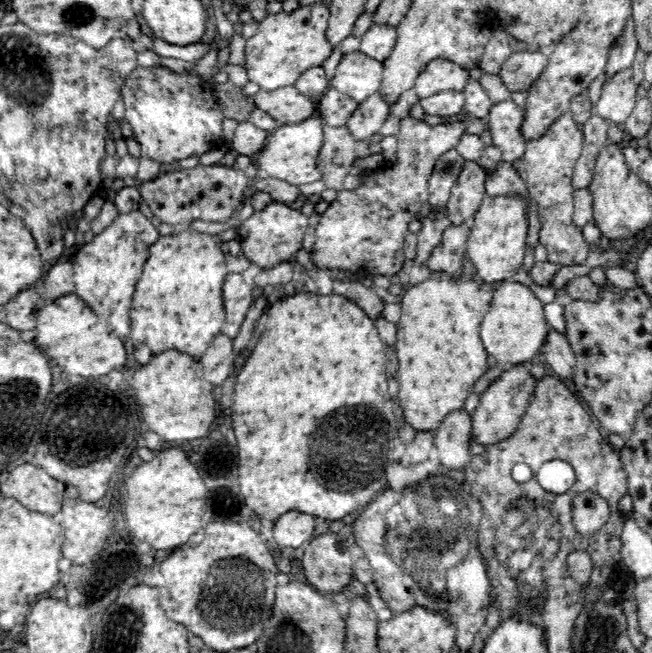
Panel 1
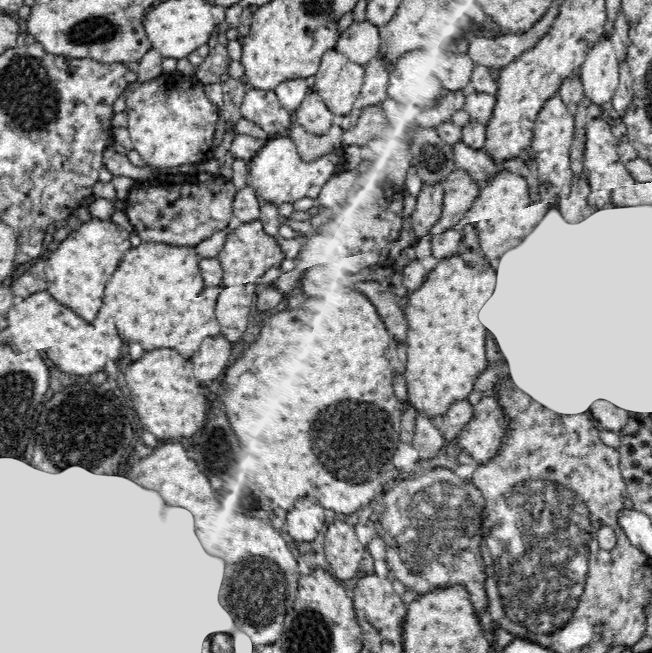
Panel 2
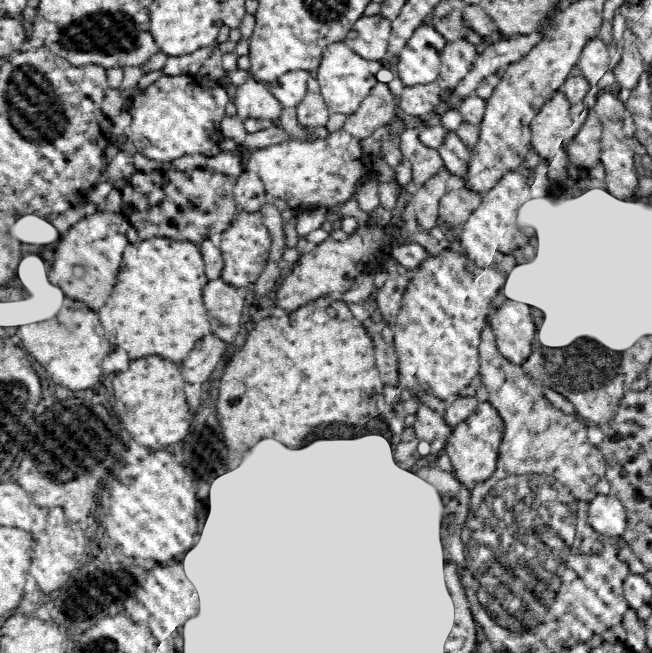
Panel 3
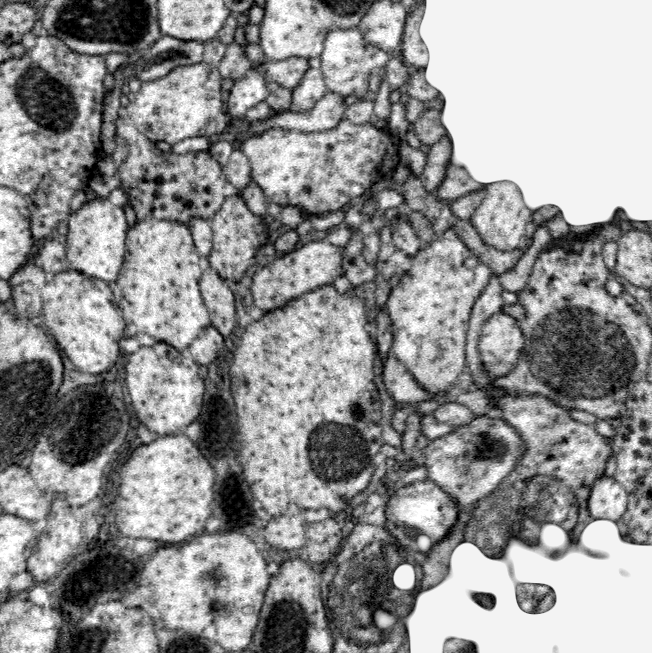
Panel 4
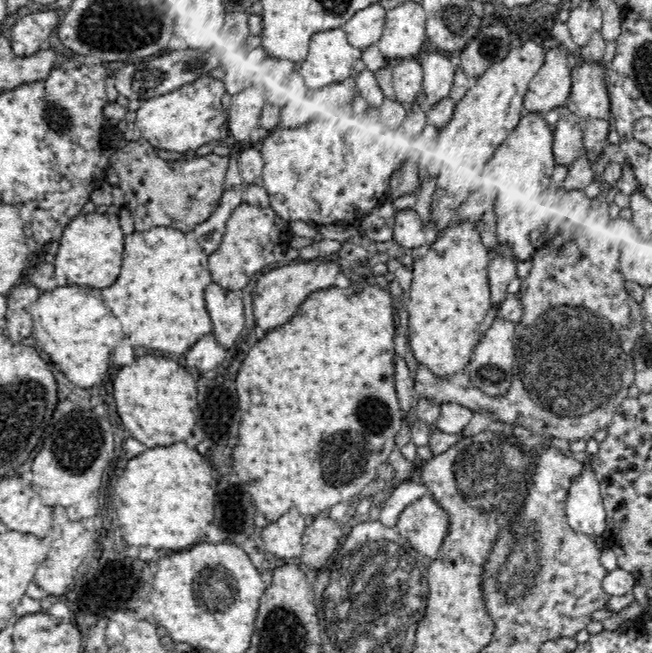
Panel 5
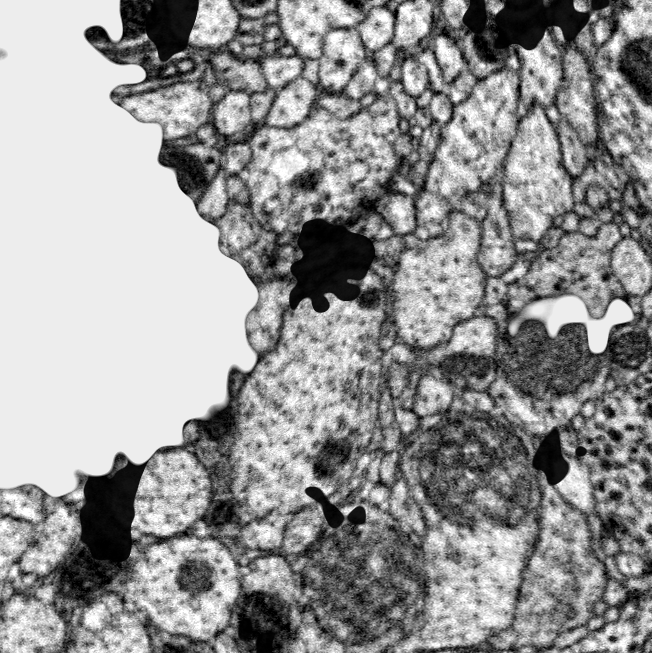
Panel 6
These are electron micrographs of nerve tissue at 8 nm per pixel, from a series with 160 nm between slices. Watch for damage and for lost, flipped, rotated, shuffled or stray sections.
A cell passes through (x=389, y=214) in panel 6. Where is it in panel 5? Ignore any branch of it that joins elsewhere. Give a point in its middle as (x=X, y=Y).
(x=408, y=228)

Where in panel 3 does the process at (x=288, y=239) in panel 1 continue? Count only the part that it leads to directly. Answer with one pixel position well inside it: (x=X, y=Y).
(x=246, y=243)

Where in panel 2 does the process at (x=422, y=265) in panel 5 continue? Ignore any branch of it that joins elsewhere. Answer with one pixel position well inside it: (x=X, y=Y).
(x=452, y=310)

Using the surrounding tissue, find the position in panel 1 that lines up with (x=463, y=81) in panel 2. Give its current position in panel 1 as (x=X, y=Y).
(x=477, y=89)

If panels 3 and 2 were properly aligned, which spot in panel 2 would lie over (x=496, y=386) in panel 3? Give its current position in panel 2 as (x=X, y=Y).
(x=492, y=387)

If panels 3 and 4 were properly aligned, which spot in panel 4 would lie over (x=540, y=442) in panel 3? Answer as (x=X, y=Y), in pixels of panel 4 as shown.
(x=551, y=439)

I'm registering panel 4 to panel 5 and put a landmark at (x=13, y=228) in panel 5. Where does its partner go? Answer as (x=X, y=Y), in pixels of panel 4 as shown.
(x=16, y=212)

